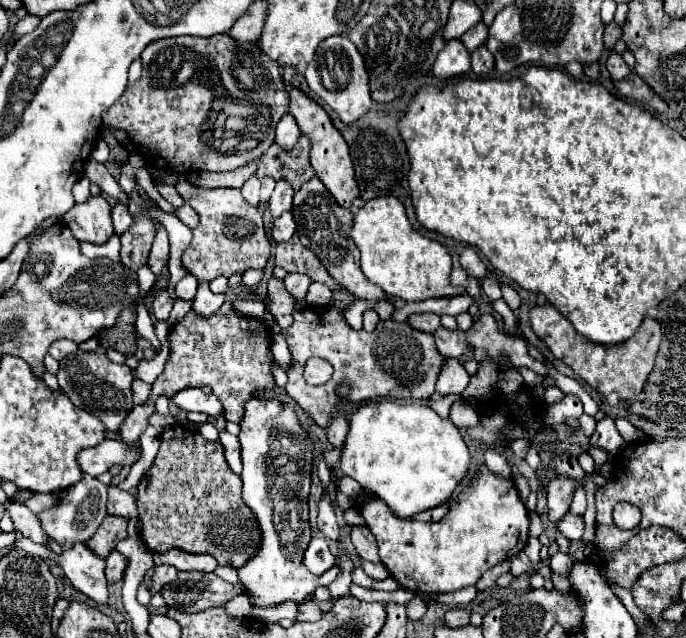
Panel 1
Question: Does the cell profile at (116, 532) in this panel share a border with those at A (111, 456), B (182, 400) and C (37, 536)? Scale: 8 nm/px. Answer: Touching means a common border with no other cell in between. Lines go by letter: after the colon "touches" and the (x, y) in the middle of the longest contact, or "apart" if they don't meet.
A: apart
B: apart
C: apart

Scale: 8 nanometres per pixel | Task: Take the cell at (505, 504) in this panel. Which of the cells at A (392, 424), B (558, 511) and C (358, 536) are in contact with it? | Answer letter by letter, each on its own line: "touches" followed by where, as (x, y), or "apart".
A: touches (386, 503)
B: apart
C: touches (376, 542)

